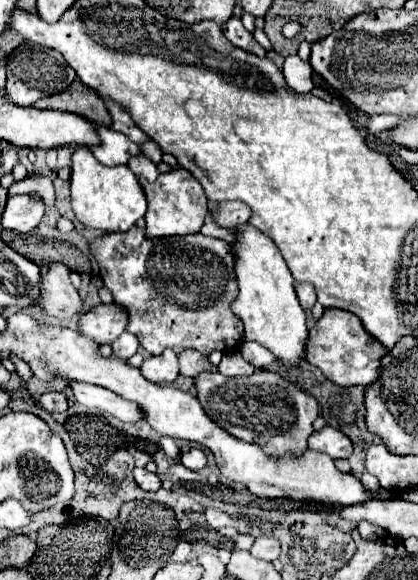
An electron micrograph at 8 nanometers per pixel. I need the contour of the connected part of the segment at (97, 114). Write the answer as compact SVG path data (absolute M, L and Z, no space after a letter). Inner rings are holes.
M75 82L61 94L37 100L33 106L39 110L61 110L61 112L79 114L87 118L93 126L111 126L111 114L105 102L99 98L95 90L85 88L79 82Z

